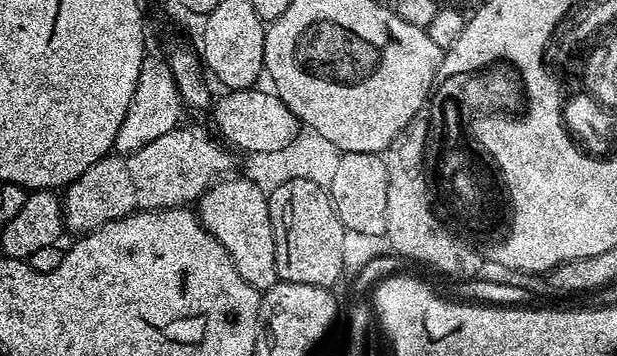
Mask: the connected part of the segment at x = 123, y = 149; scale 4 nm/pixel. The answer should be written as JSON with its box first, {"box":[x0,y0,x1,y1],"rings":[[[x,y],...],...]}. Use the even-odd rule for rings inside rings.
{"box":[113,54,184,155],"rings":[[[154,54],[147,55],[146,60],[140,66],[140,75],[137,78],[136,90],[133,92],[132,101],[121,123],[120,130],[116,134],[116,142],[113,149],[117,155],[135,153],[136,150],[148,146],[163,134],[179,125],[180,110],[184,105],[175,84],[175,78],[170,70],[169,59],[162,60]]]}

